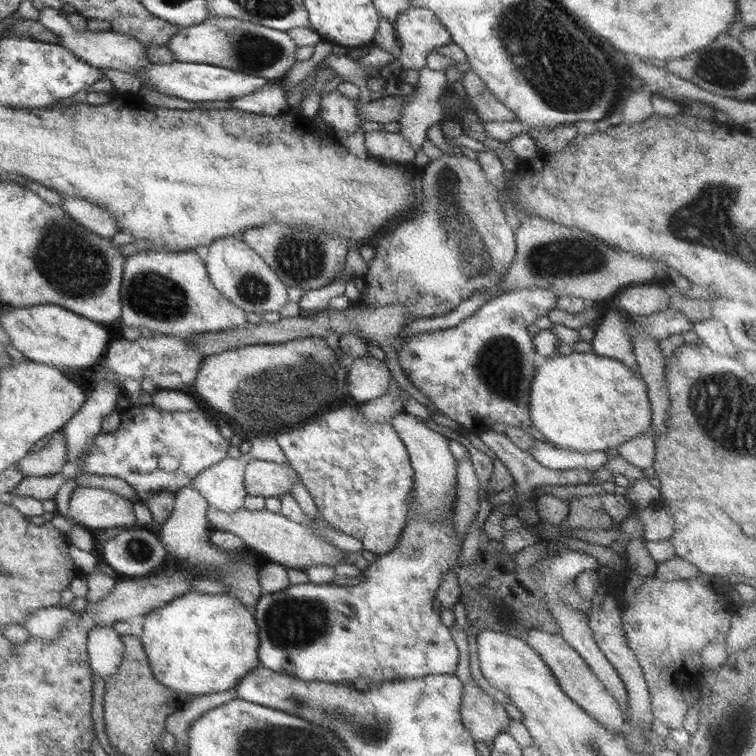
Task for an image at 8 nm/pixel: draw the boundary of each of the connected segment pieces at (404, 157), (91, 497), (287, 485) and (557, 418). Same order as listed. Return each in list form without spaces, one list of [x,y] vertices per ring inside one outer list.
[[[380,128],[365,133],[365,147],[369,156],[379,161],[412,167],[415,150],[402,133],[392,133]]]
[[[80,486],[72,491],[69,502],[73,520],[91,531],[129,528],[136,522],[133,505],[132,501],[108,489]]]
[[[252,460],[245,468],[245,489],[250,496],[284,496],[291,493],[299,474],[290,463],[278,464],[273,460]]]
[[[574,352],[537,366],[528,410],[533,425],[556,447],[602,452],[651,431],[650,403],[647,386],[629,366],[596,353]]]

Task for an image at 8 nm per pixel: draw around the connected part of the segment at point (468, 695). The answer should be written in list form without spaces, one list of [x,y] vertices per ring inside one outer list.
[[[474,681],[463,687],[460,714],[464,728],[469,730],[474,743],[493,740],[508,726],[508,713],[502,704],[496,703]]]

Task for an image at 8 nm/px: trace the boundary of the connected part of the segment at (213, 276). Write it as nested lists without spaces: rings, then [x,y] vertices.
[[[226,237],[214,240],[204,258],[212,285],[245,314],[279,313],[289,302],[288,287],[243,240]]]

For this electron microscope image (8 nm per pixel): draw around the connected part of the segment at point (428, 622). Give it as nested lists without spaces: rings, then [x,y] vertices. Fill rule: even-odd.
[[[456,500],[451,506],[451,512],[447,512],[441,520],[431,520],[427,516],[417,516],[413,522],[408,523],[407,527],[403,530],[398,545],[386,553],[386,555],[378,555],[376,561],[370,562],[370,566],[364,573],[364,579],[358,585],[342,586],[335,584],[297,584],[290,585],[284,590],[279,590],[275,593],[264,593],[257,600],[253,615],[255,616],[260,637],[259,646],[259,662],[264,668],[273,670],[280,674],[289,674],[299,678],[300,680],[320,681],[320,682],[333,682],[334,684],[342,684],[342,682],[354,682],[356,678],[362,678],[369,683],[384,682],[385,680],[406,680],[407,678],[424,678],[431,674],[446,674],[454,675],[456,667],[459,662],[459,650],[456,643],[453,641],[451,629],[446,627],[440,619],[440,612],[434,609],[432,603],[433,598],[436,597],[441,576],[450,569],[453,569],[458,562],[458,557],[461,557],[461,551],[464,538],[457,536],[457,532],[453,529],[453,518],[455,517]]]

